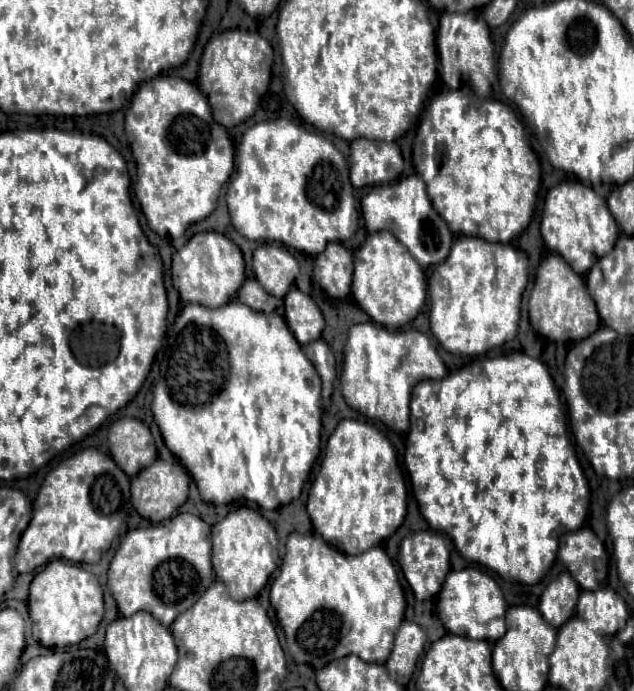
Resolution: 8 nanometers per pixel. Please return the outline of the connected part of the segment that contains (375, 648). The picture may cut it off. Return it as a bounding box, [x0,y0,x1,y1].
[270,532,406,670]

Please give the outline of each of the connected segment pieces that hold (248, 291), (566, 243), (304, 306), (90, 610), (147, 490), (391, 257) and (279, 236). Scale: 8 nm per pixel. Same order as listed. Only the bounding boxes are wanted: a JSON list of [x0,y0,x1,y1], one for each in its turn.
[[238,278,276,312],[540,181,618,274],[284,286,324,346],[28,560,104,646],[132,458,190,524],[351,230,426,326],[226,117,358,254]]

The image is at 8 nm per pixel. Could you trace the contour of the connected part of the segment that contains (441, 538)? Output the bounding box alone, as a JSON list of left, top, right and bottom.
[398,532,450,600]

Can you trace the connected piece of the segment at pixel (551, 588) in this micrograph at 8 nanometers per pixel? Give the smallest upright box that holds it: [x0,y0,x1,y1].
[540,572,580,628]

